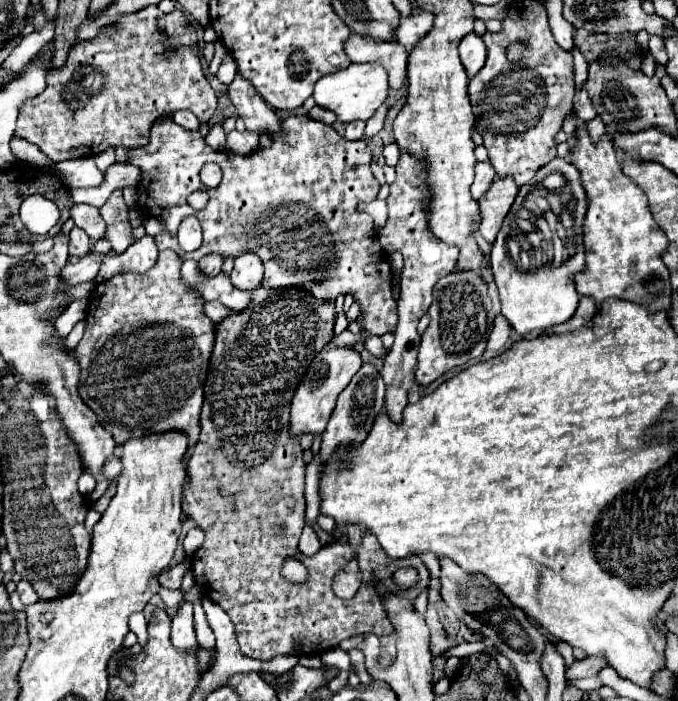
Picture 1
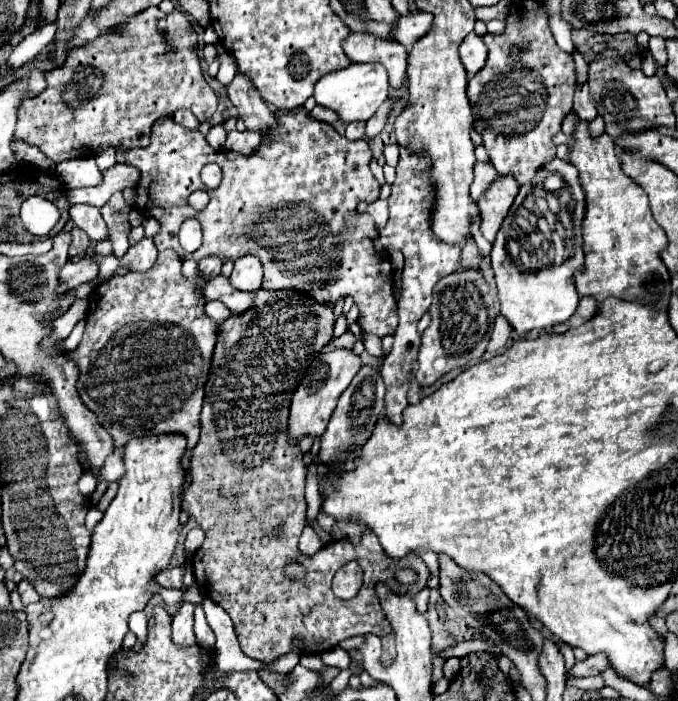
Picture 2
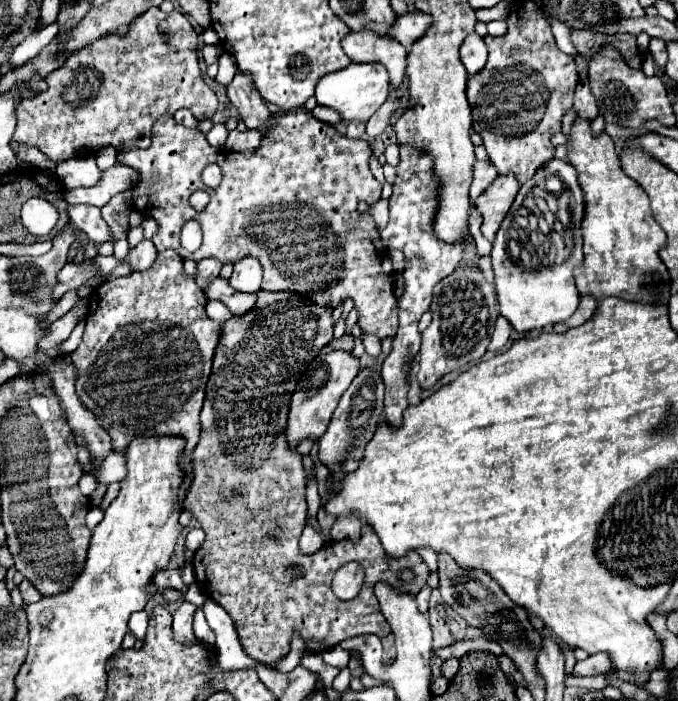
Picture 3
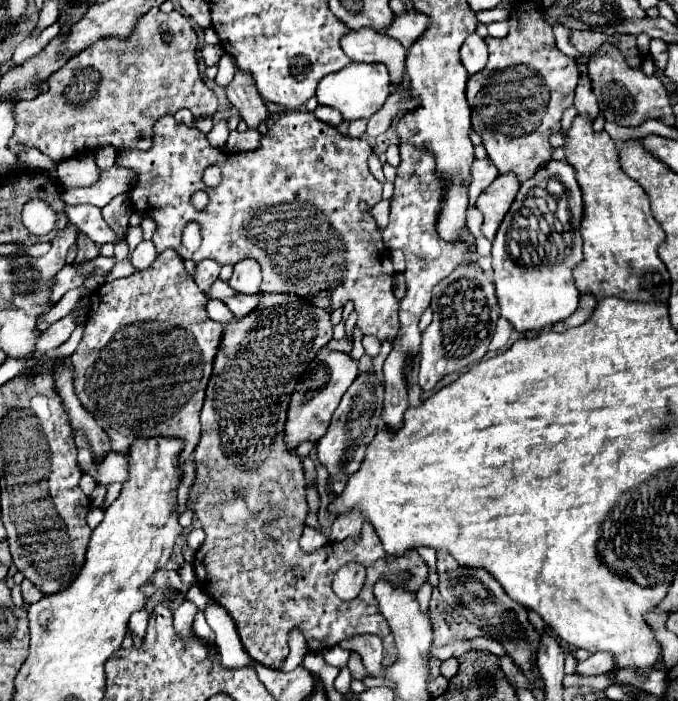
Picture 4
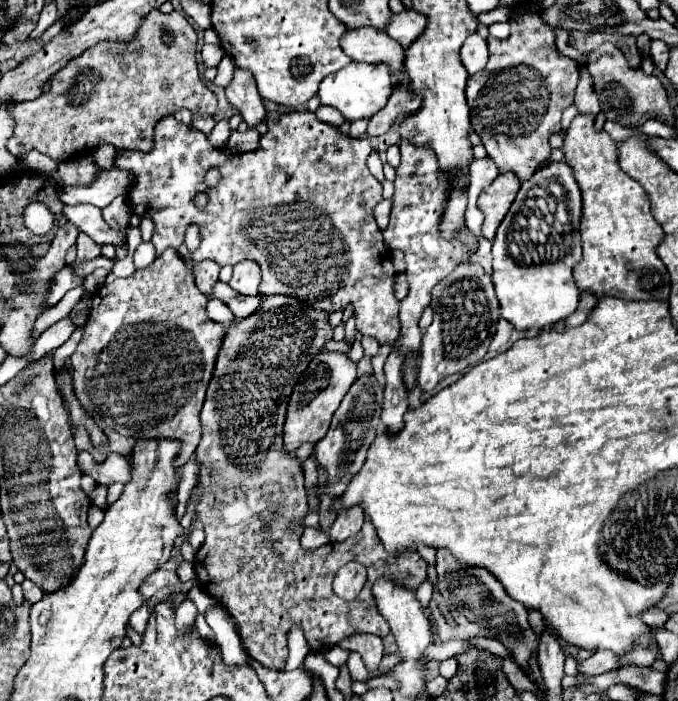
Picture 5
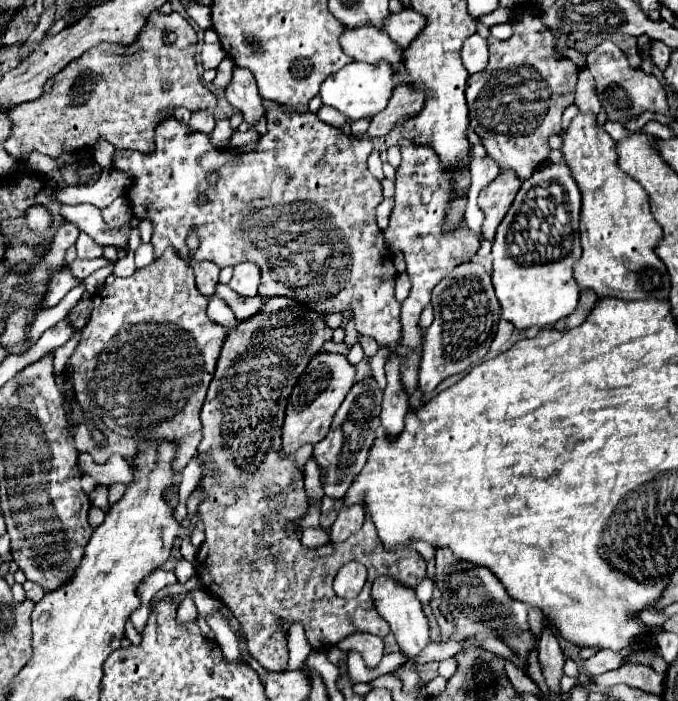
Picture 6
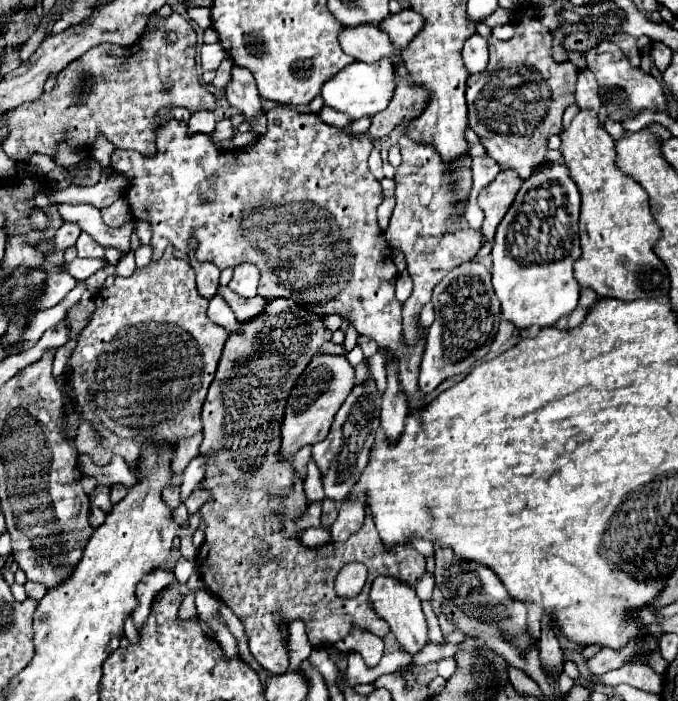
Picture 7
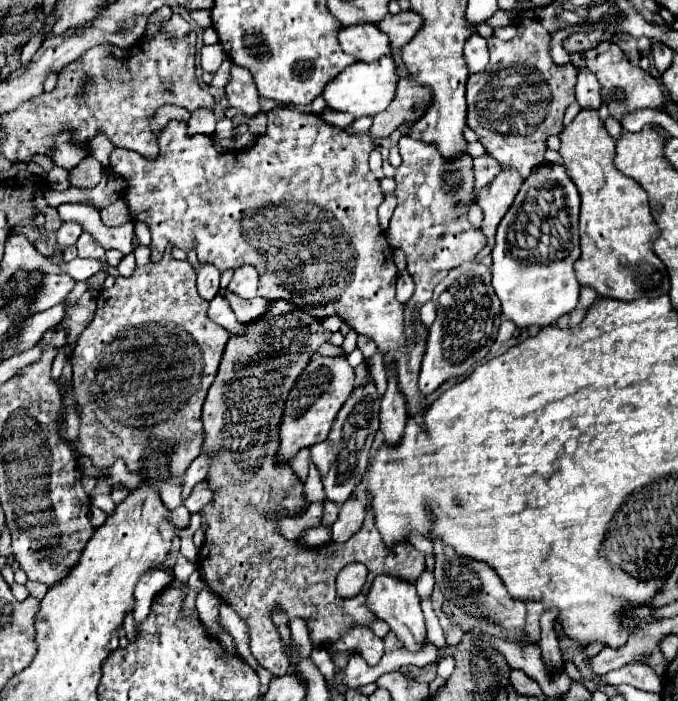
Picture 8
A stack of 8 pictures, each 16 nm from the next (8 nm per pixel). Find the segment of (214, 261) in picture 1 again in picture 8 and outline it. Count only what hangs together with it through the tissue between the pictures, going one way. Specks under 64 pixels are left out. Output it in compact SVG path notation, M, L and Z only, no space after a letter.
M190 252L190 264L196 270L196 282L198 282L198 294L206 300L212 300L220 286L220 270L212 268L212 264L200 264L194 260L194 252Z

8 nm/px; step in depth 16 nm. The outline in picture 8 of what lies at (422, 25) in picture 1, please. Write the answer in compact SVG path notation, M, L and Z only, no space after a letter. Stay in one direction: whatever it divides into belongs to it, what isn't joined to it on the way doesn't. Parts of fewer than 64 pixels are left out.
M404 10L404 12L398 12L398 14L388 14L380 24L378 28L382 32L388 34L388 38L392 40L392 46L394 48L404 48L414 36L416 32L422 28L424 20L420 14L412 12L412 10Z

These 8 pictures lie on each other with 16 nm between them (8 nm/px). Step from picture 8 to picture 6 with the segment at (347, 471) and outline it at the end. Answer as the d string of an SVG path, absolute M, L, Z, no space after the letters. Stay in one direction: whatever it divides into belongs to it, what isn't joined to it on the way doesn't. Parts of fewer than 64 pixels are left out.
M374 376L358 380L344 398L344 402L340 404L340 408L336 410L328 436L318 444L314 444L314 458L318 466L326 470L326 484L324 484L326 496L340 500L346 494L352 480L360 474L362 466L366 464L368 448L372 446L380 426L380 404L382 404L382 390L378 388Z

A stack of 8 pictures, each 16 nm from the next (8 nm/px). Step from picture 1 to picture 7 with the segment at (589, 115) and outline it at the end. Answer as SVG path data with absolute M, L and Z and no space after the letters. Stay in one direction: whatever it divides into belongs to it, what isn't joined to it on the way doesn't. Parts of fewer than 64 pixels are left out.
M586 68L578 74L576 104L582 111L592 110L598 113L601 108L601 104L596 104L596 78Z

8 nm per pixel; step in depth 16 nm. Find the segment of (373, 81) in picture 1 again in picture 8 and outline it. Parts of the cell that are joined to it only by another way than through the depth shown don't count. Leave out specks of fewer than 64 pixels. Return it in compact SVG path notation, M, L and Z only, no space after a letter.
M380 58L380 62L372 62L372 64L354 62L348 68L344 68L344 72L336 76L336 80L330 80L324 86L322 98L330 108L338 112L348 112L354 118L376 116L378 112L386 110L388 104L392 102L396 92L396 80L398 80L398 64L392 58Z

